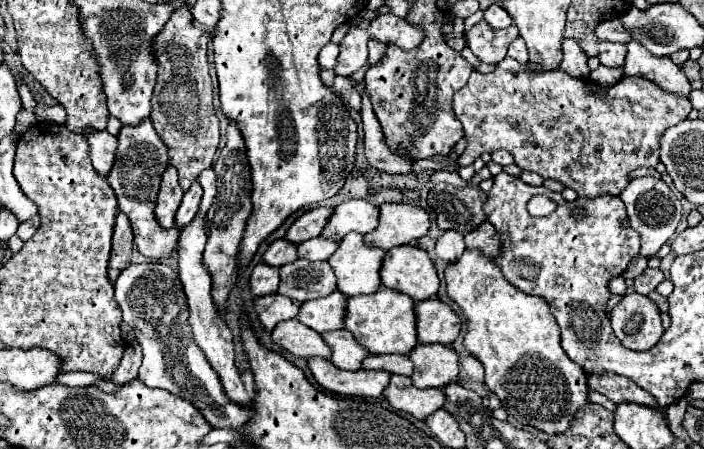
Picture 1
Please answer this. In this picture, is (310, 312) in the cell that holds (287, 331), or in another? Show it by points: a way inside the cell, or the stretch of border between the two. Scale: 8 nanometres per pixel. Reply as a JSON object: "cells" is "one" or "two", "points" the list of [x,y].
{"cells":"two","points":[[297,318],[301,323],[303,323],[303,325],[307,325],[307,327],[310,327],[312,330],[317,331],[317,333],[322,334]]}

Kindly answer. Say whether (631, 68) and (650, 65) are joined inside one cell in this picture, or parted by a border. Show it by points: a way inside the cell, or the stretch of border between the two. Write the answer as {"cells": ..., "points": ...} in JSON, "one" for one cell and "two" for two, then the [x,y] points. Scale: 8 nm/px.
{"cells":"one","points":[[635,65]]}

